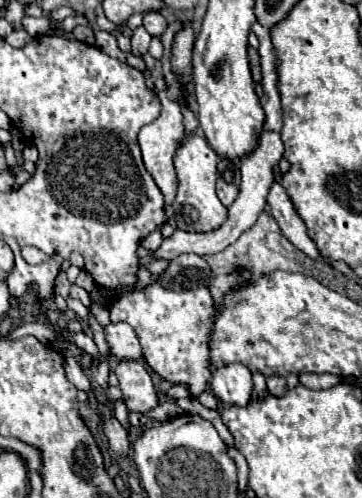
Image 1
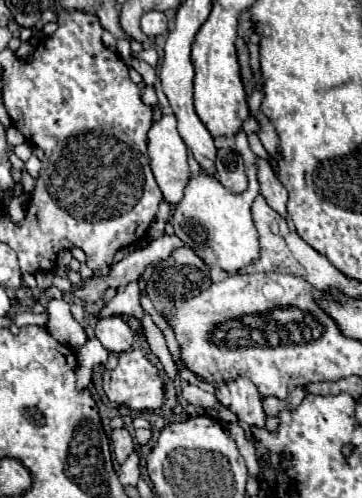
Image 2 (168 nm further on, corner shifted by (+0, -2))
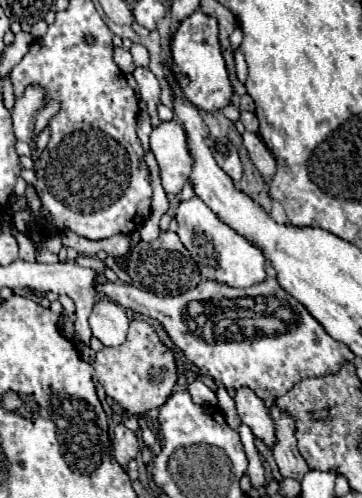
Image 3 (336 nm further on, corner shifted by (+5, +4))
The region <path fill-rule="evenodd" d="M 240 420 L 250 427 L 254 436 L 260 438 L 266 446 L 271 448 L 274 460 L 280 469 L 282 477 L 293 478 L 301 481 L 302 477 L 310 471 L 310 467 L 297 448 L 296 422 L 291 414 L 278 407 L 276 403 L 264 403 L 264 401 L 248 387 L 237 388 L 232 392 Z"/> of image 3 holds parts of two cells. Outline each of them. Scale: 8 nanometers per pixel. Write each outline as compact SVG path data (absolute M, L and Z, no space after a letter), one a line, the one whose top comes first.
M248 387L237 388L232 396L240 420L250 427L256 438L271 448L275 442L275 427L268 413L268 404Z
M276 403L268 404L268 413L274 421L275 442L271 446L274 460L282 477L301 481L310 471L310 467L297 448L296 422L291 414L278 407Z

